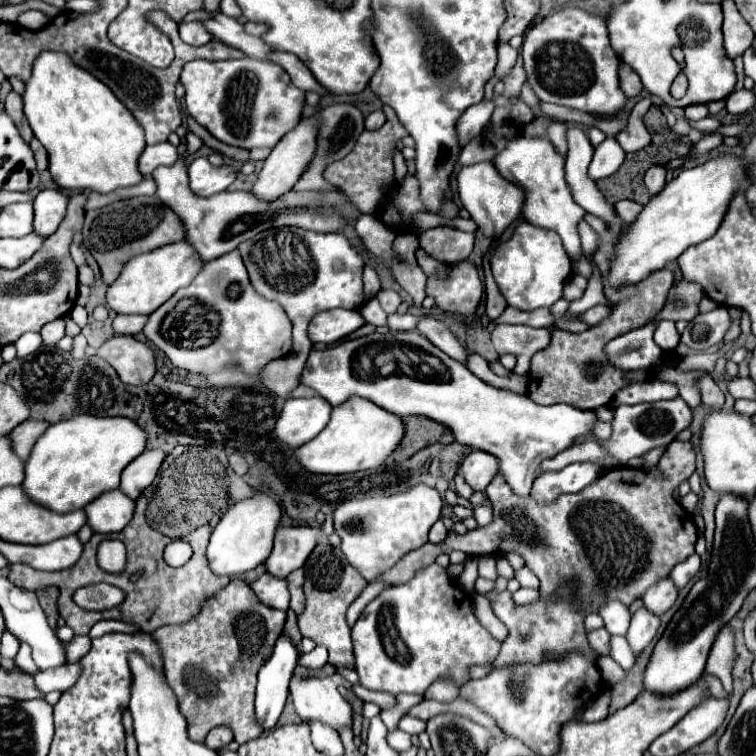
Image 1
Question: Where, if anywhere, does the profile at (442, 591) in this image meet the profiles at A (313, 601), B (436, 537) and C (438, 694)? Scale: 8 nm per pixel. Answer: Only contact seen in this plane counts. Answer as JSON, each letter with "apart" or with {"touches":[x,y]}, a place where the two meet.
{"A":{"touches":[352,647]},"B":"apart","C":{"touches":[439,678]}}

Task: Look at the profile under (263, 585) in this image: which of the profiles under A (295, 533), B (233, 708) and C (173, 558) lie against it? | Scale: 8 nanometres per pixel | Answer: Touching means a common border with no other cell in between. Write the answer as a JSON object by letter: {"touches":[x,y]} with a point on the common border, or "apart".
{"A":{"touches":[275,576]},"B":{"touches":[262,603]},"C":"apart"}

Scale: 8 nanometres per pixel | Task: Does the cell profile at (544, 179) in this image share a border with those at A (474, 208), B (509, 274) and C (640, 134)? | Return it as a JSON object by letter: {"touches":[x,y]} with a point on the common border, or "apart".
{"A":{"touches":[511,182]},"B":{"touches":[555,233]},"C":"apart"}

